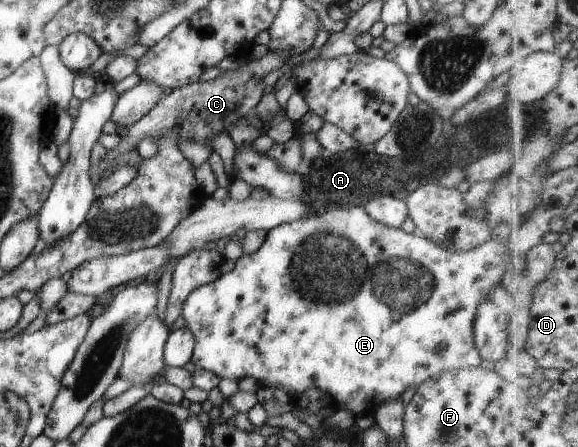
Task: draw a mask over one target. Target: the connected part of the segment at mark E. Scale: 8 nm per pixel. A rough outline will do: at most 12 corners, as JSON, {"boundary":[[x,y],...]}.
{"boundary":[[326,210],[181,306],[190,362],[372,415],[474,368],[492,238]]}

